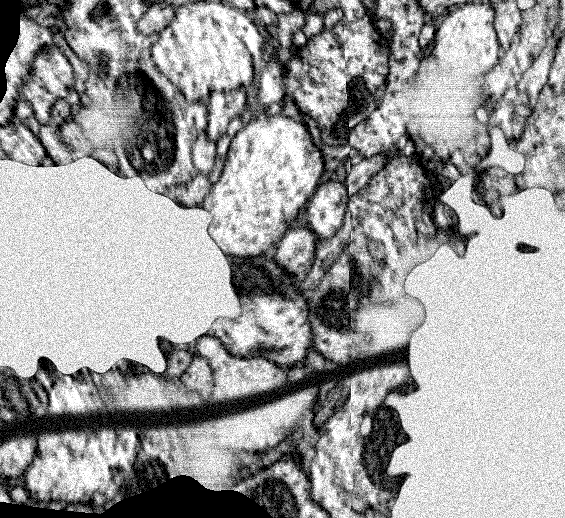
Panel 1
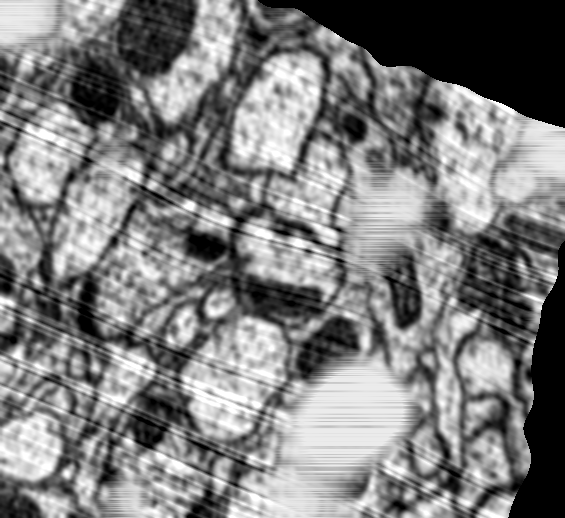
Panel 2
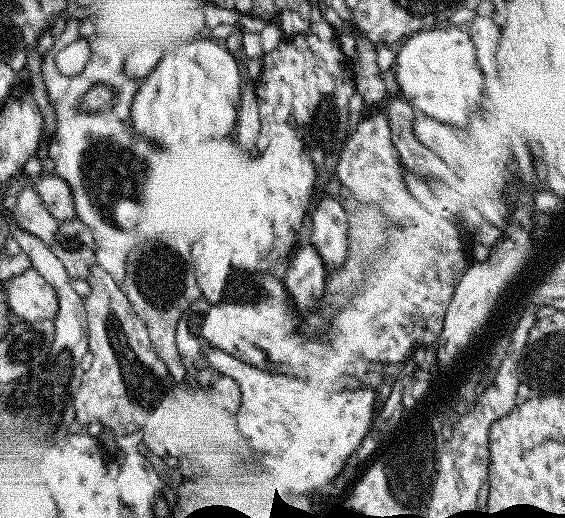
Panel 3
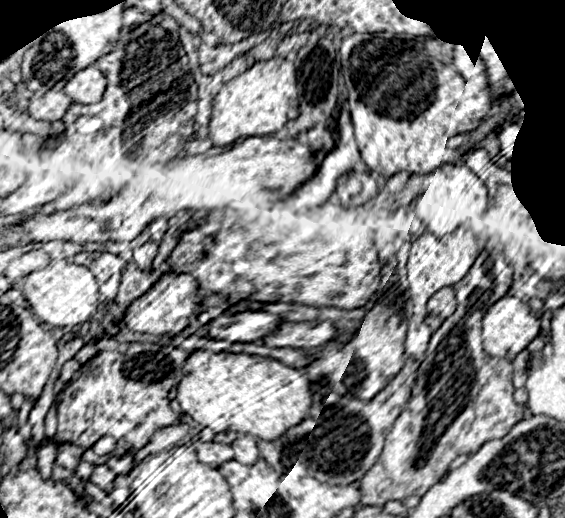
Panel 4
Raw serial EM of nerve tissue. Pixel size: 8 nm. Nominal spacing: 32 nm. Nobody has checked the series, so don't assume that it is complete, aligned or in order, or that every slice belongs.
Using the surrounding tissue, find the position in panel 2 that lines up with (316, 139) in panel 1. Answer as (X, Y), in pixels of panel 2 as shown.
(182, 409)

